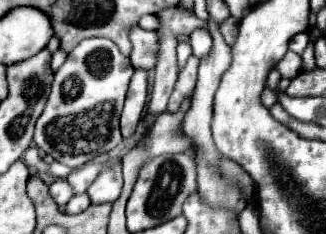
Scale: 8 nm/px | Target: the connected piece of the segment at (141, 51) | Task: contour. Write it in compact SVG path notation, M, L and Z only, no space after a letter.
M141 27L131 31L131 43L133 43L133 53L131 53L131 63L135 69L151 71L155 69L157 55L159 55L159 35L155 31L145 31Z

